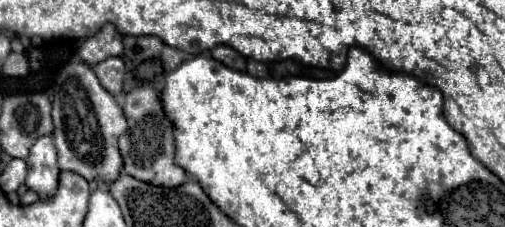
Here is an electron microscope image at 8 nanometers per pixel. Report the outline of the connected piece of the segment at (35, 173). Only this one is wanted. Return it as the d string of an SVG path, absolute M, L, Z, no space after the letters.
M50 135L40 137L32 149L30 157L26 159L28 163L28 177L26 177L26 187L36 191L40 199L54 197L58 189L58 163L56 163L56 147Z

